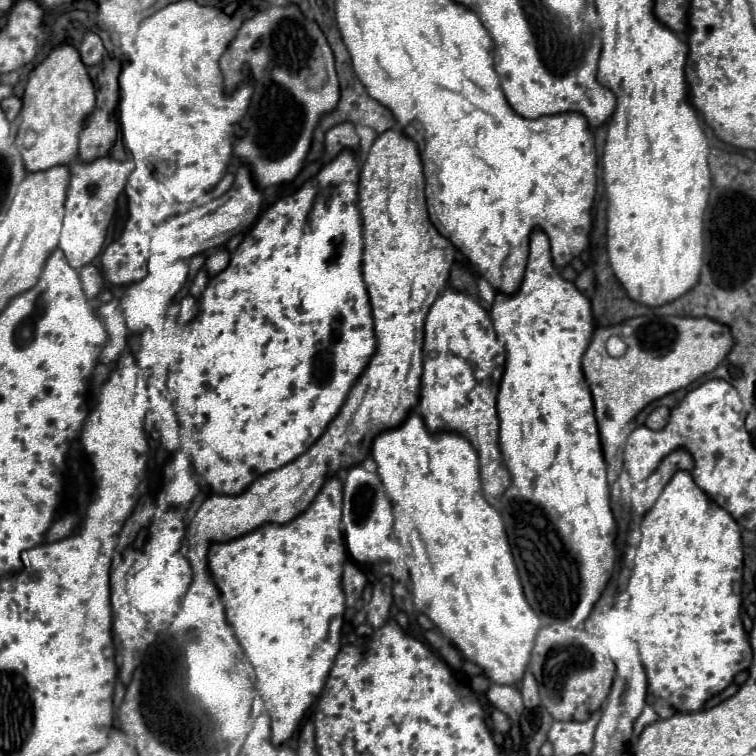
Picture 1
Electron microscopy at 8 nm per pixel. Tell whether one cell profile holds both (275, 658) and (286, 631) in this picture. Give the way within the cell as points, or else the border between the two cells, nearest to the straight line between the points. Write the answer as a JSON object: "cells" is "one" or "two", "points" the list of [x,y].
{"cells":"one","points":[[284,645]]}

